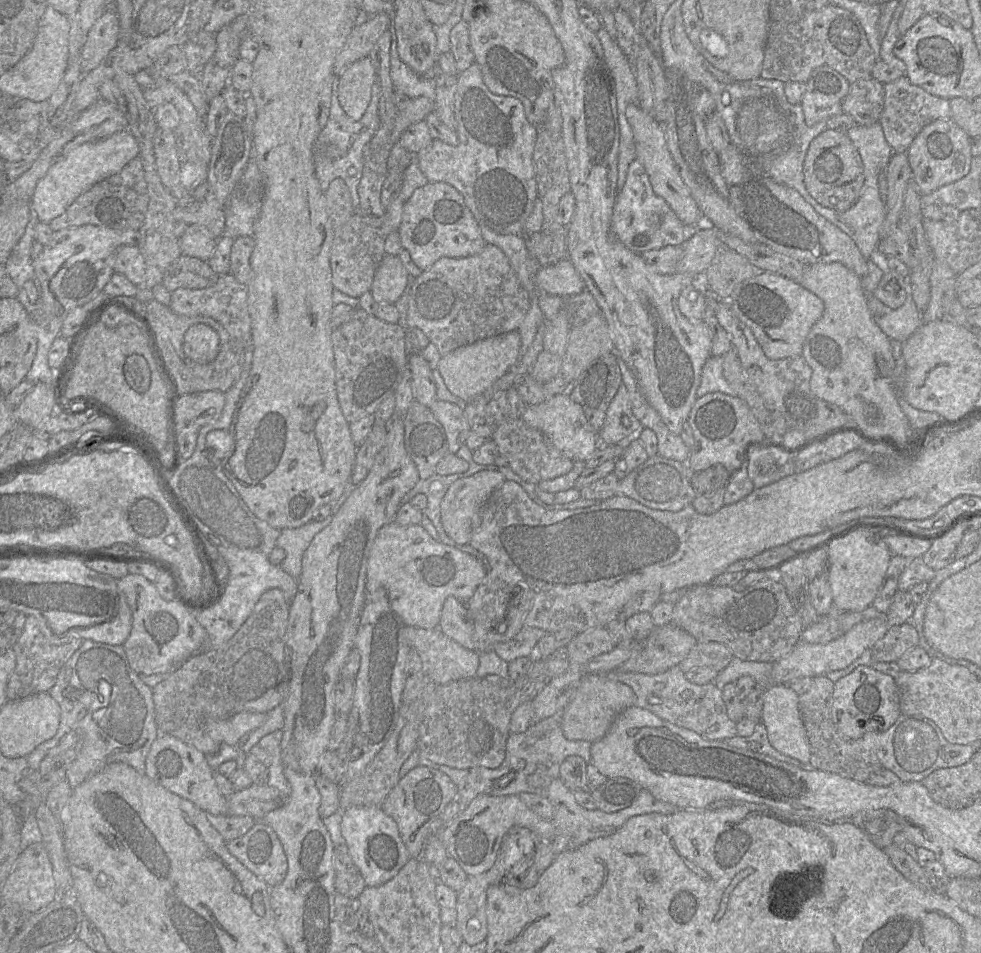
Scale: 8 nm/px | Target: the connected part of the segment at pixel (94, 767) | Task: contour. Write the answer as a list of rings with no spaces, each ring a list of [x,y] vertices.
[[[83,640],[81,647],[61,668],[55,685],[49,695],[59,704],[61,719],[57,734],[50,741],[39,746],[27,760],[32,770],[38,770],[48,757],[56,757],[54,750],[66,739],[70,731],[80,736],[78,754],[67,772],[67,781],[76,788],[94,773],[106,765],[122,762],[133,767],[139,774],[146,775],[146,759],[160,731],[155,720],[153,688],[146,685],[139,674],[134,672],[127,660],[122,645]]]

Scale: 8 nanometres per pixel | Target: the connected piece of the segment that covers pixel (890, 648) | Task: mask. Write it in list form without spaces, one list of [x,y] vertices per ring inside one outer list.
[[[907,621],[890,626],[885,635],[870,649],[874,661],[897,662],[905,651],[917,645],[919,645],[918,632]]]

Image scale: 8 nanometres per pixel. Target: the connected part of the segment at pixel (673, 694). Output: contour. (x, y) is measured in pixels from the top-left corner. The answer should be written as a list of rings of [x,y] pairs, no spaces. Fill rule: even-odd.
[[[679,665],[654,675],[615,670],[606,673],[606,676],[630,686],[636,695],[636,706],[662,720],[692,730],[707,740],[724,740],[737,736],[736,723],[727,715],[722,690],[715,683],[698,685],[690,682]]]

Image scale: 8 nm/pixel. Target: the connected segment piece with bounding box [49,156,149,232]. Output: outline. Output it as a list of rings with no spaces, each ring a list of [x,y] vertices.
[[[138,156],[128,162],[120,172],[98,182],[81,194],[62,215],[53,219],[49,226],[54,232],[84,225],[138,231],[144,223],[148,204],[148,185],[142,161]]]

